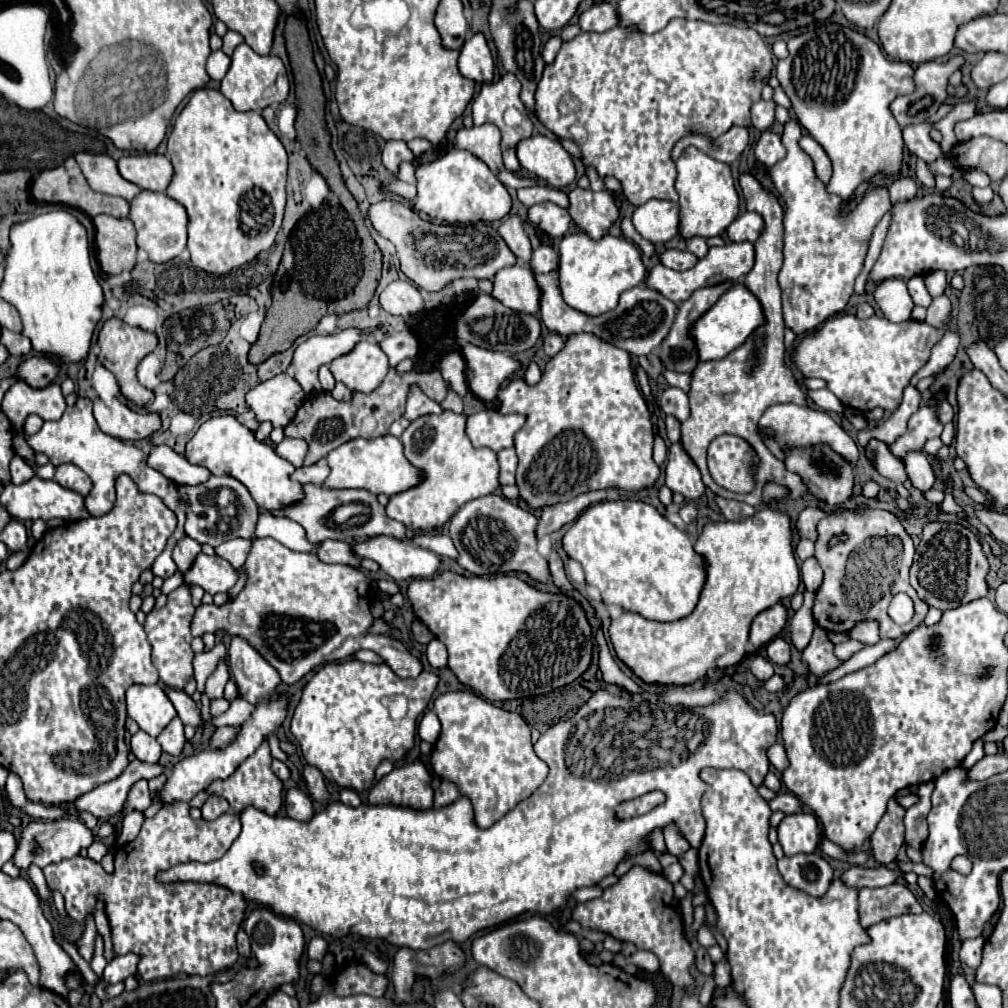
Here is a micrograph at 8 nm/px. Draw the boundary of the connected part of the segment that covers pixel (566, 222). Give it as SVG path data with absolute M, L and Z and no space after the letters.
M544 201L544 203L530 207L528 217L550 237L564 237L566 231L570 229L570 221L572 221L570 213L552 201Z

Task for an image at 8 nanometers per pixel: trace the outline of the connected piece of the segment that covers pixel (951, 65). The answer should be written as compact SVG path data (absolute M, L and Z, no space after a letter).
M962 55L950 57L946 63L926 61L914 73L914 91L910 95L898 95L890 109L900 127L910 123L922 123L932 117L942 103L948 101L948 77L964 65Z

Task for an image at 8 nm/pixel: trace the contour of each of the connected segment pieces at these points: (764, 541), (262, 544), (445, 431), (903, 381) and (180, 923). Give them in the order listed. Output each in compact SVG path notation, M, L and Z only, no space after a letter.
M766 483L762 489L762 505L760 509L744 519L744 521L718 521L706 523L698 541L696 553L700 553L710 567L708 581L702 589L700 601L694 611L678 621L650 621L638 613L626 611L620 619L610 625L610 639L614 643L616 655L646 683L662 683L662 685L688 685L696 679L702 679L708 669L724 669L740 663L746 655L748 633L752 619L764 611L774 607L786 597L792 597L800 585L800 571L794 557L792 547L792 519L786 511L788 489L778 483Z
M266 537L254 539L252 551L238 571L248 575L246 587L232 603L224 603L222 607L196 607L190 623L194 637L216 631L244 637L288 685L326 663L344 661L360 649L378 653L402 679L422 673L420 661L412 657L398 639L390 635L370 635L374 623L368 601L370 577L360 569L318 561L316 553L296 553Z
M442 411L440 415L422 415L404 431L402 443L406 459L424 471L424 481L404 493L392 495L386 513L406 527L412 527L412 531L432 531L442 527L464 503L490 495L500 487L496 451L472 447L466 437L464 413Z
M834 315L828 317L816 331L808 333L800 345L796 345L790 353L794 365L804 377L818 377L826 381L826 387L838 397L838 401L848 409L858 411L872 411L874 407L882 407L886 411L894 411L902 403L902 391L908 387L910 377L922 369L928 359L932 347L948 333L952 327L952 317L936 329L928 325L926 321L914 321L908 319L904 323L892 323L886 317L870 317L870 319L858 319L856 315Z
M178 801L178 805L164 805L152 819L146 819L142 825L140 835L122 845L114 855L114 873L108 875L100 863L88 857L72 857L62 859L54 865L44 867L46 883L52 891L60 891L66 901L66 911L72 919L84 921L86 913L92 913L96 907L96 899L102 899L106 905L106 917L112 929L112 945L118 955L138 953L140 965L138 975L144 981L174 977L178 973L186 975L216 975L228 967L232 967L238 959L236 951L236 933L244 919L246 899L236 897L232 891L218 887L214 883L158 883L156 873L170 869L180 863L188 861L210 861L222 857L234 839L240 835L240 821L234 813L226 813L214 821L192 819L190 817L190 803Z

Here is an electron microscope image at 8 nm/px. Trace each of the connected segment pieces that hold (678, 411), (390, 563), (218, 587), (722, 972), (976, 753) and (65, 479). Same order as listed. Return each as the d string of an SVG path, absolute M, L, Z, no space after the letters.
M668 387L660 399L658 399L658 407L666 413L676 417L678 421L686 421L686 417L690 415L690 407L688 407L688 395L678 389L678 387Z
M380 535L366 543L352 543L352 549L362 559L374 559L380 569L394 581L434 577L440 573L442 565L436 553L386 535Z
M200 553L190 571L184 573L186 583L200 585L206 593L226 593L238 581L238 571L218 555L204 555Z
M722 959L720 963L714 965L714 975L716 975L716 985L719 988L725 988L731 984L730 967L728 967L726 959Z
M978 739L976 743L974 743L974 747L972 747L972 751L966 755L966 759L964 759L964 763L962 763L962 767L964 769L970 769L970 767L974 767L980 759L984 757L984 741L982 739Z
M72 463L60 465L60 467L56 469L54 481L60 483L62 487L66 487L66 489L72 489L72 491L84 495L84 497L86 497L86 495L90 493L90 489L92 489L90 477L88 477L80 467L76 467L76 465L72 465Z

